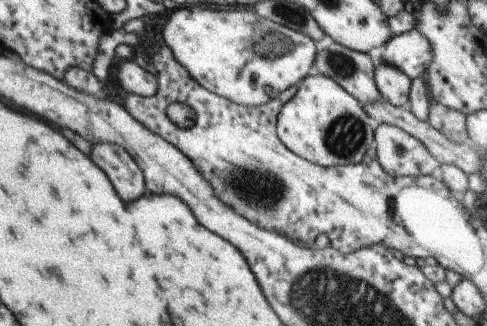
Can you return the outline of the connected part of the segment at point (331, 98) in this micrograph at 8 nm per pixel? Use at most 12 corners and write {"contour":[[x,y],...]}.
{"contour":[[324,74],[278,115],[294,154],[358,164],[378,123]]}

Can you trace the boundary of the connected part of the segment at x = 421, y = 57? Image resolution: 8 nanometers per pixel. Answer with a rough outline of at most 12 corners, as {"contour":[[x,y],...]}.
{"contour":[[414,27],[392,35],[380,62],[412,81],[432,62],[428,38]]}

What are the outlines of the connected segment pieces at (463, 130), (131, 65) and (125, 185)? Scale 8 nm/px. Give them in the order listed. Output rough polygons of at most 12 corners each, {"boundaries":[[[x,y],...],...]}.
{"boundaries":[[[432,101],[428,122],[452,142],[469,141],[466,115]],[[133,59],[113,70],[117,84],[130,95],[151,97],[158,90],[154,74]],[[98,144],[92,160],[120,198],[145,194],[142,169],[118,144]]]}

